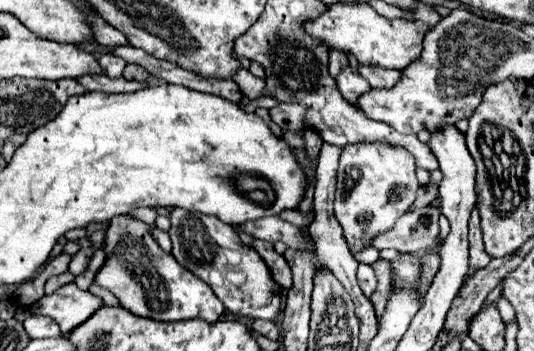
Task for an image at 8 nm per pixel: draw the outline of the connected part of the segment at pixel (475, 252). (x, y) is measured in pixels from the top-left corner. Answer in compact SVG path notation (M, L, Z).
M472 208L470 214L470 272L476 272L478 268L484 268L490 262L490 256L484 252L484 244L482 244L482 230L480 230L480 214L478 208Z

